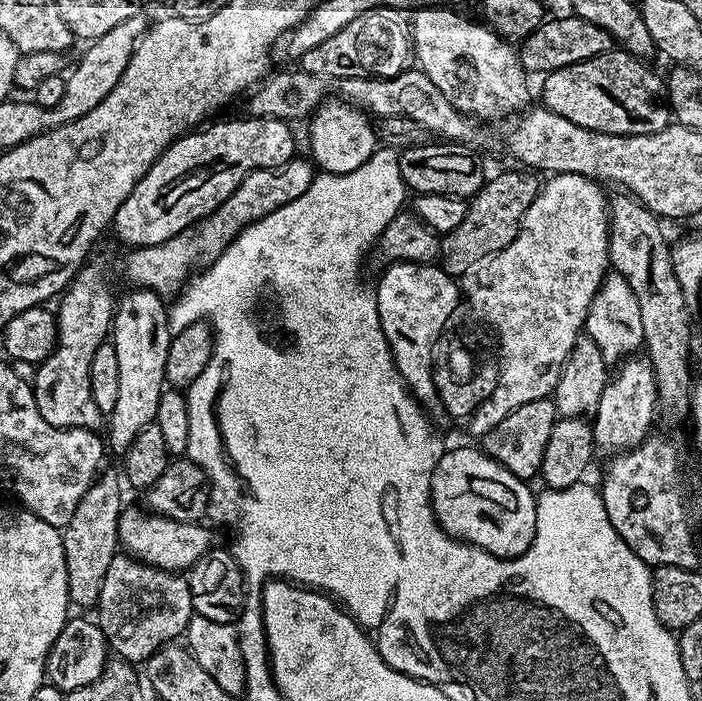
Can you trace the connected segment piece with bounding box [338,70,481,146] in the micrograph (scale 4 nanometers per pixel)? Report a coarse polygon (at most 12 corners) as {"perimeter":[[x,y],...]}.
{"perimeter":[[419,70],[346,78],[339,95],[373,117],[422,122],[476,146],[481,125]]}

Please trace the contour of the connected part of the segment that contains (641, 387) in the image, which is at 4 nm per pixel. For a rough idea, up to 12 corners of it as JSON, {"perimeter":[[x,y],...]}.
{"perimeter":[[633,354],[592,416],[595,451],[613,456],[651,433],[657,380]]}

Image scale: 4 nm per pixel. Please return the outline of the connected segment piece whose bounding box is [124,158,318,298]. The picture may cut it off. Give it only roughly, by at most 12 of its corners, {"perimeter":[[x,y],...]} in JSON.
{"perimeter":[[311,159],[256,168],[194,230],[132,248],[129,285],[165,298],[247,224],[294,202]]}

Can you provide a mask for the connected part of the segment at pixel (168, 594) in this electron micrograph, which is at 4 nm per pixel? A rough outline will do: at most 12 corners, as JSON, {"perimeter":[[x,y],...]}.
{"perimeter":[[125,552],[96,607],[109,649],[145,663],[183,637],[193,595],[181,573]]}

